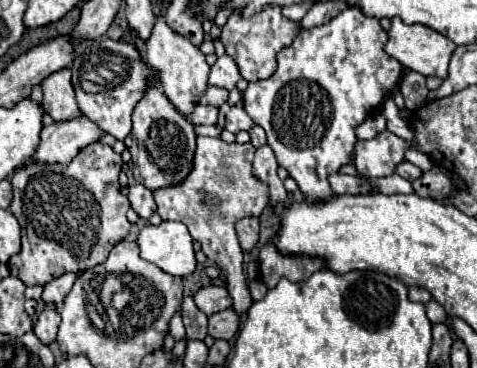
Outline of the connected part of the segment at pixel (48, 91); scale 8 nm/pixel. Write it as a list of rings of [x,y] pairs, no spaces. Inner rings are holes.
[[[59,70],[43,80],[43,110],[55,122],[69,122],[81,116],[71,86],[71,70]]]

